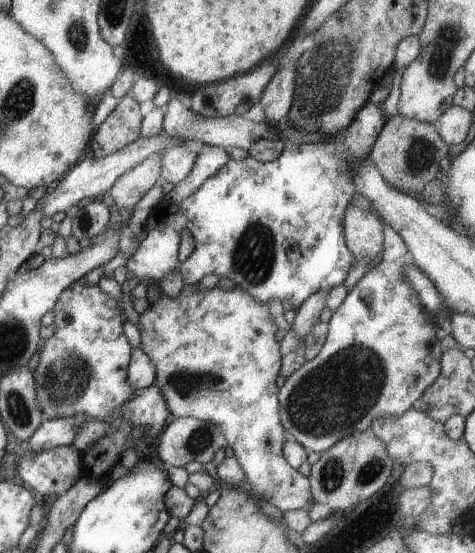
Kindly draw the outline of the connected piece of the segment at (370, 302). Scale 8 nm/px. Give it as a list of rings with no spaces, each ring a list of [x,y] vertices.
[[[385,225],[384,234],[385,241],[383,244],[382,260],[360,279],[360,282],[349,291],[348,296],[346,296],[344,302],[340,305],[340,308],[337,308],[332,313],[329,322],[327,322],[329,330],[322,350],[320,350],[313,359],[307,360],[297,371],[294,371],[294,374],[291,374],[286,379],[282,388],[277,392],[280,405],[280,416],[282,417],[282,424],[284,425],[286,432],[292,434],[292,438],[304,446],[308,452],[312,452],[312,450],[320,453],[327,451],[339,440],[342,440],[351,434],[365,431],[375,418],[400,416],[409,408],[414,407],[417,400],[424,394],[426,388],[439,377],[443,349],[440,345],[440,341],[436,339],[436,330],[438,326],[434,322],[433,316],[424,308],[424,305],[421,306],[418,293],[408,280],[405,265],[411,262],[408,256],[409,250],[400,234],[398,234],[398,232],[390,225]]]

